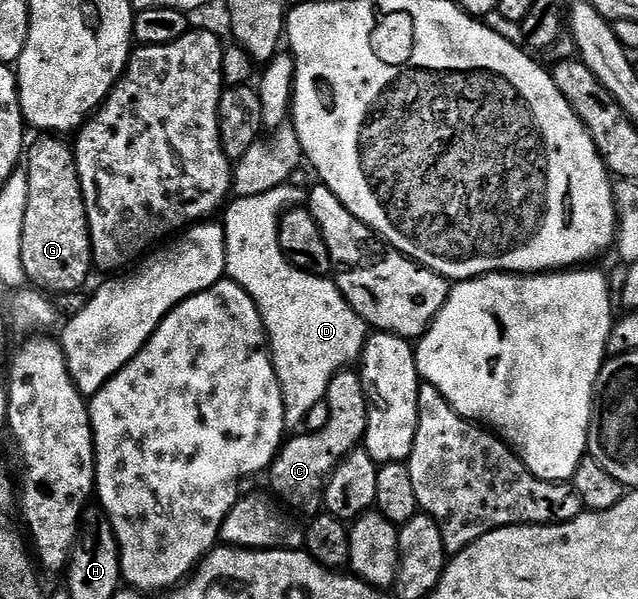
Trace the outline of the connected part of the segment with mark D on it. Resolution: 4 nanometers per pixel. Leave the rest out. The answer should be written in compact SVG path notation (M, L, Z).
M288 182L263 194L254 194L251 197L238 196L223 212L225 270L228 279L235 281L243 290L247 290L263 318L269 354L273 357L273 369L281 387L285 427L289 430L300 429L311 406L328 397L329 387L338 372L344 372L360 361L365 341L371 335L371 329L365 323L365 319L350 306L332 279L313 276L309 272L299 270L286 258L279 246L279 226L283 213L290 206L304 201L306 196L305 188L294 188Z

